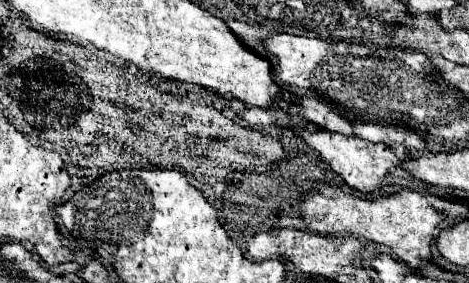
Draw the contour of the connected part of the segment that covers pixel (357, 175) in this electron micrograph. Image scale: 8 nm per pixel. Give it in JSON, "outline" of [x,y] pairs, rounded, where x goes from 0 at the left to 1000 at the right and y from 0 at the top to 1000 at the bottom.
{"outline":[[[642,456],[638,477],[655,498],[659,519],[667,519],[672,534],[680,534],[689,548],[689,562],[710,590],[710,604],[719,604],[731,640],[774,682],[795,682],[804,661],[817,654],[821,625],[825,625],[825,576],[842,576],[851,583],[851,569],[859,569],[859,555],[868,555],[864,527],[838,527],[838,512],[825,505],[787,505],[774,498],[765,484],[736,484],[723,470],[706,470],[693,456],[680,463],[659,463],[659,456]]]}

